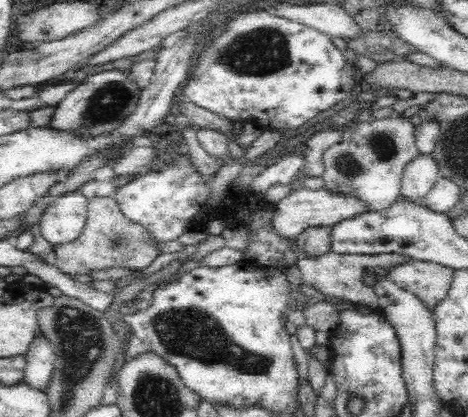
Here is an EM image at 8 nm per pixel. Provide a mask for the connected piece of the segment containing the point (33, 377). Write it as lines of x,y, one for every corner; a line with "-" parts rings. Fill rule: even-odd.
41,334
24,356
26,368
22,381
31,389
45,392
54,370
56,347

